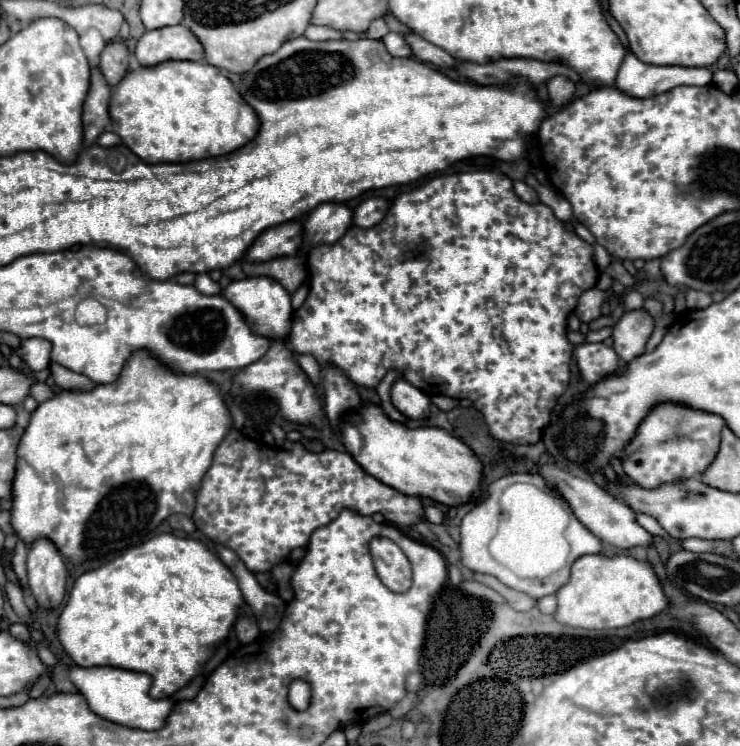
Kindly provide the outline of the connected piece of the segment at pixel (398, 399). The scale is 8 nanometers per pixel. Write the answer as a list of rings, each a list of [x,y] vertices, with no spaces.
[[[396,379],[392,385],[392,403],[394,407],[408,419],[426,419],[430,415],[430,399],[416,387],[412,387],[406,379]]]

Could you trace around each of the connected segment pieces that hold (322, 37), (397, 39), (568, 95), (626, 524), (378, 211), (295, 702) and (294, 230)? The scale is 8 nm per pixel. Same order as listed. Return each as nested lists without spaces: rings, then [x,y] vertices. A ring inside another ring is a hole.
[[[310,25],[308,31],[306,31],[306,37],[312,39],[312,41],[326,41],[326,39],[342,39],[342,33],[334,31],[334,29],[328,29],[328,27]]]
[[[388,33],[388,35],[382,39],[382,43],[386,45],[386,49],[388,49],[388,53],[390,53],[392,57],[410,57],[410,55],[412,55],[412,51],[410,51],[410,47],[406,45],[404,37],[398,35],[398,33]]]
[[[554,75],[552,79],[548,79],[550,101],[558,107],[566,105],[574,97],[574,91],[576,91],[576,85],[570,79],[564,79],[564,75]]]
[[[542,463],[540,465],[540,475],[552,491],[556,491],[558,495],[564,495],[564,499],[572,507],[576,519],[588,531],[592,531],[598,539],[602,539],[604,543],[608,543],[612,547],[618,547],[618,549],[646,547],[646,545],[652,543],[652,535],[636,523],[636,513],[624,501],[618,501],[616,497],[608,495],[592,479],[578,479],[578,477],[570,475],[568,471],[556,467],[554,463]]]
[[[372,197],[372,199],[366,199],[364,203],[360,203],[356,209],[354,209],[354,225],[356,227],[374,227],[376,223],[382,221],[384,213],[388,209],[388,201],[386,199],[380,199],[380,197]]]
[[[296,679],[296,681],[290,683],[288,701],[290,701],[290,705],[292,705],[296,711],[304,711],[304,709],[308,709],[310,695],[312,695],[312,689],[310,689],[310,685],[308,685],[306,681]]]
[[[300,221],[284,223],[264,231],[246,253],[250,263],[264,263],[264,259],[278,259],[280,255],[296,255],[302,241]]]

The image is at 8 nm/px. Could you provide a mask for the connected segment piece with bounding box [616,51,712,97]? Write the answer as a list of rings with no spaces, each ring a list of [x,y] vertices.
[[[632,51],[625,55],[616,87],[632,97],[652,97],[680,85],[710,85],[708,67],[658,67],[642,63]]]

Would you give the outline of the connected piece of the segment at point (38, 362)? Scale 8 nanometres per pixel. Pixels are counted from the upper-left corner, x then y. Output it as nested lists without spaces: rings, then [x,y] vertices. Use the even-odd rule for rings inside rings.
[[[24,339],[16,353],[32,371],[42,371],[50,367],[50,351],[52,343],[48,343],[46,339]]]

